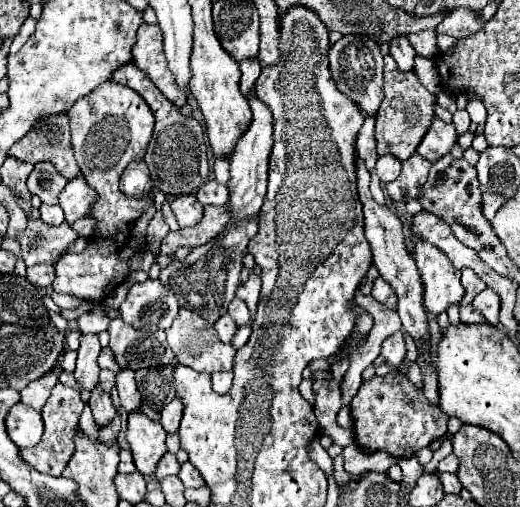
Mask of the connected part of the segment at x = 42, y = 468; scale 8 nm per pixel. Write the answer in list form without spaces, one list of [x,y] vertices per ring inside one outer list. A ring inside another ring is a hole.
[[[56,384],[50,398],[46,400],[44,408],[42,408],[42,418],[44,418],[44,436],[42,440],[34,446],[34,448],[20,448],[20,458],[30,464],[32,468],[36,468],[38,472],[50,474],[50,476],[60,476],[62,470],[66,468],[66,464],[70,462],[70,458],[74,456],[74,436],[78,430],[78,420],[82,414],[84,402],[80,398],[80,394],[64,384]]]

